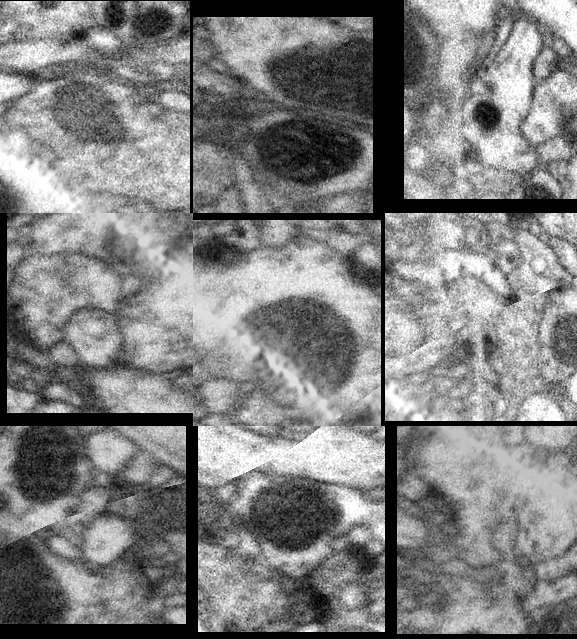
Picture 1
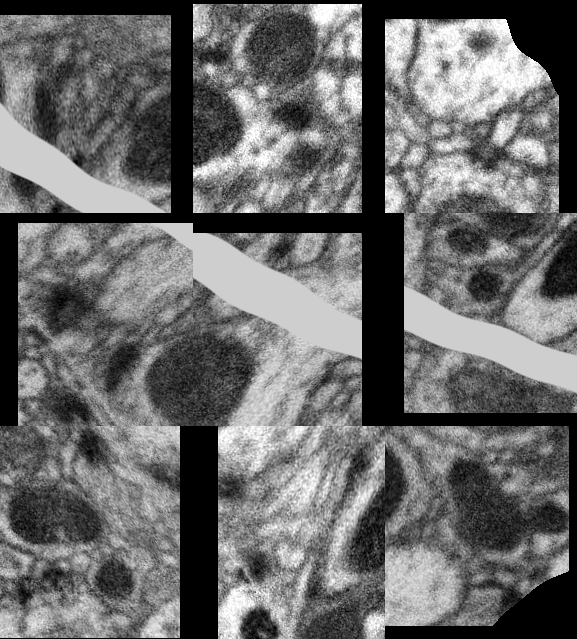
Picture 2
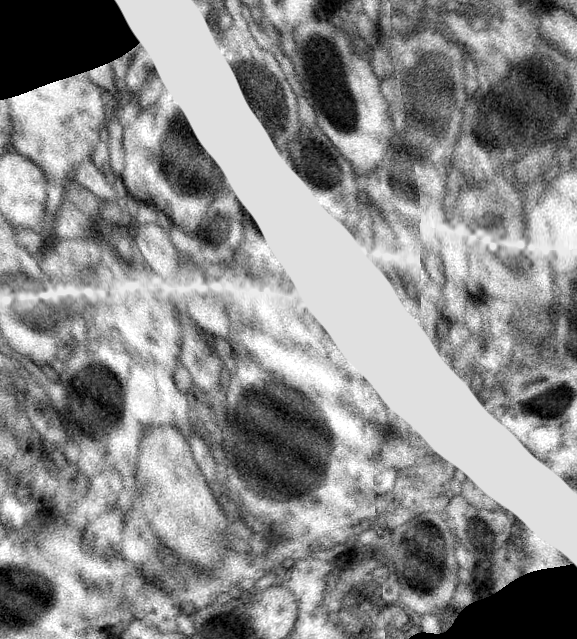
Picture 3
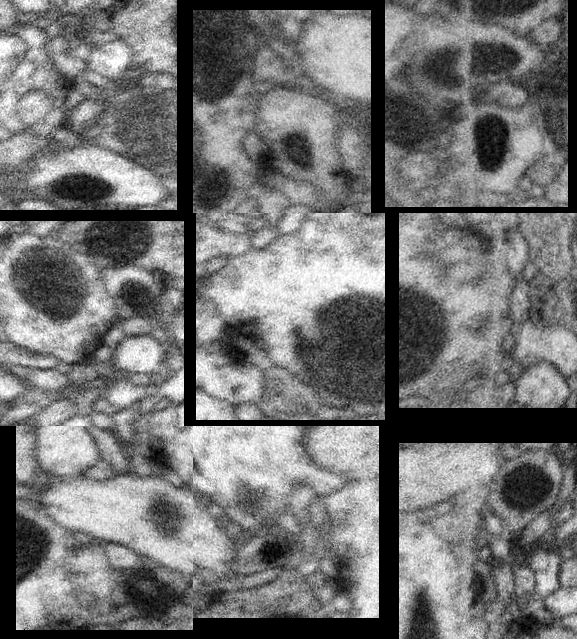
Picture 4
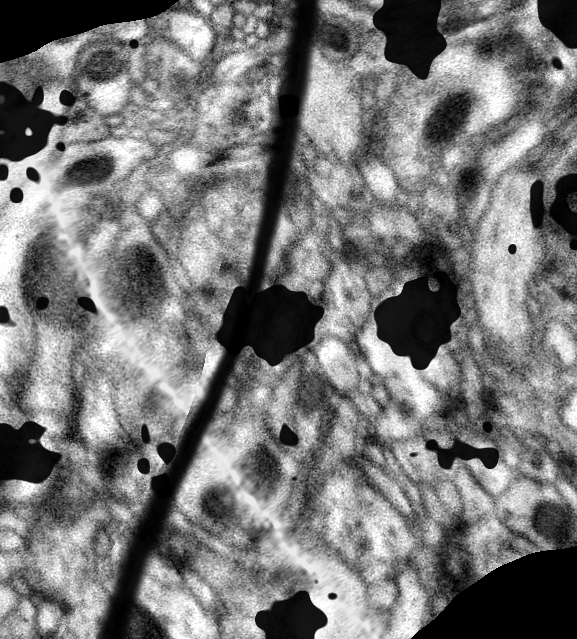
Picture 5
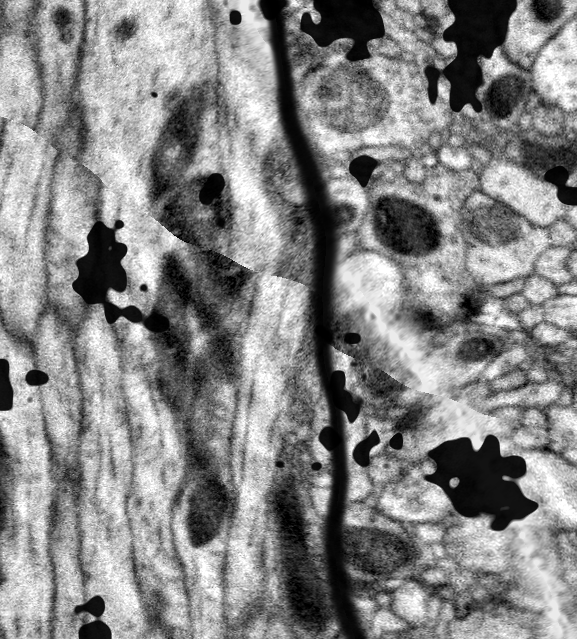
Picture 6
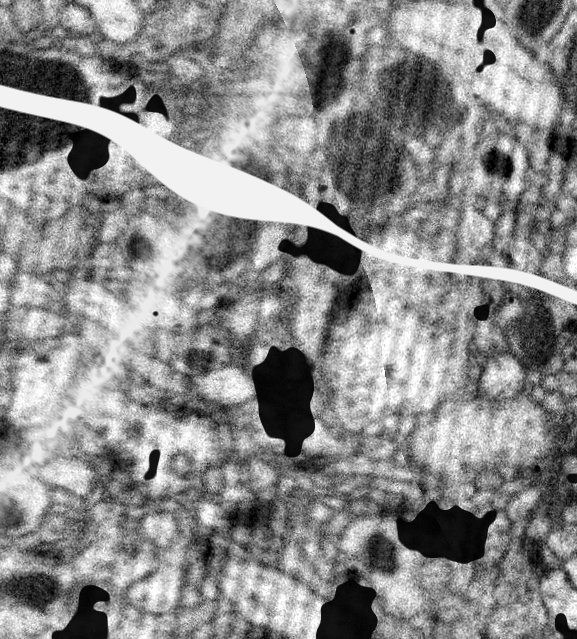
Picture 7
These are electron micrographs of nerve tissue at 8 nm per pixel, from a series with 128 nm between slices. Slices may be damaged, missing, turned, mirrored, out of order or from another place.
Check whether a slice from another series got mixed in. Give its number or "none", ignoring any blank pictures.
6

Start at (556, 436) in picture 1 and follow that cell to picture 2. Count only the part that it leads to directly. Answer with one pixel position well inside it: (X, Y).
(25, 379)

